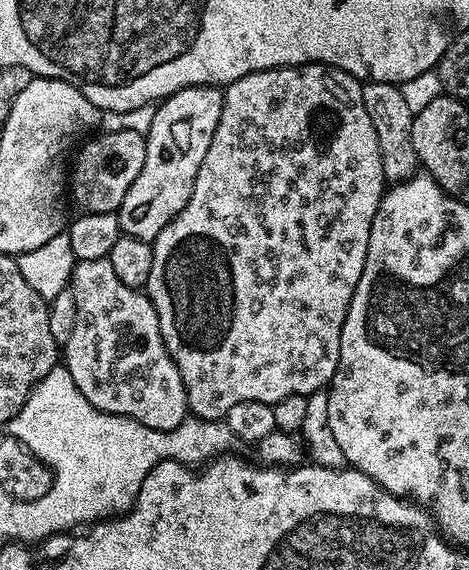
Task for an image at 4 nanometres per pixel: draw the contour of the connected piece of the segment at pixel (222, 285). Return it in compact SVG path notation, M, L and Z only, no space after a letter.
M297 64L297 65L296 65L296 66L294 66L294 68L268 68L268 69L267 69L267 70L263 70L263 71L262 71L262 72L252 72L252 73L251 73L251 74L247 74L247 75L246 75L246 76L244 76L244 77L243 77L243 78L239 78L239 79L238 79L238 80L236 80L236 81L235 81L235 82L231 82L231 83L230 83L230 84L228 84L228 85L227 85L227 87L226 87L226 88L225 88L225 89L224 89L224 92L223 92L223 110L222 110L222 111L221 111L221 113L220 113L220 114L219 114L219 122L218 122L218 123L217 123L217 125L216 125L216 126L215 126L215 138L211 138L211 146L207 146L207 158L203 158L203 166L199 166L199 174L198 174L198 175L197 175L197 177L196 177L196 178L195 178L195 186L194 186L194 187L193 187L193 189L192 189L192 190L191 190L191 198L190 198L190 199L189 199L189 201L188 201L188 202L187 202L187 206L183 206L183 210L179 210L179 214L178 214L178 215L177 215L177 216L176 216L176 218L175 218L175 219L173 219L173 221L171 221L171 223L169 223L169 224L168 224L168 225L167 225L167 226L163 226L163 230L162 230L162 231L161 231L161 232L160 232L160 234L159 234L159 235L158 235L158 236L157 236L157 239L156 239L156 240L154 240L154 241L152 241L152 245L153 245L153 257L152 257L152 258L151 258L151 278L150 278L150 279L149 279L149 282L148 282L148 285L147 285L147 295L148 295L148 298L149 298L149 301L151 301L151 302L152 302L152 304L153 304L153 305L154 305L154 306L155 306L155 310L156 310L156 311L157 311L157 313L158 313L158 314L159 314L159 330L160 330L160 331L161 331L161 333L162 333L162 334L163 334L163 342L164 342L164 343L165 343L165 345L166 345L166 346L167 346L167 350L168 350L168 351L169 351L169 353L170 353L170 354L171 354L171 358L172 358L172 359L173 359L173 361L174 361L174 362L175 362L175 366L179 366L179 374L180 374L180 375L181 375L181 377L182 377L182 378L183 378L183 386L184 386L184 387L185 387L185 389L186 389L186 390L187 390L187 402L188 402L188 403L189 403L189 410L190 410L190 413L192 413L192 415L193 415L193 416L194 416L194 417L196 417L196 419L199 419L199 420L224 420L224 419L225 419L225 416L226 416L226 414L228 414L228 412L229 412L229 411L230 411L230 410L231 410L231 406L235 406L235 405L237 405L237 404L238 404L238 402L243 402L243 401L244 401L244 400L250 400L250 401L251 401L251 402L263 402L263 403L264 403L264 404L271 404L271 405L275 405L275 404L278 404L278 403L279 403L279 402L280 402L280 401L281 401L281 400L282 400L282 399L283 399L283 398L287 398L287 397L288 397L288 396L290 396L290 395L291 395L291 394L299 394L299 395L300 395L300 396L309 396L309 395L310 395L310 394L312 394L312 392L319 392L319 391L322 391L322 389L324 389L324 388L325 388L325 387L326 387L326 385L328 385L328 384L329 384L329 383L330 383L330 381L332 381L332 379L333 379L333 375L334 375L334 374L335 374L335 370L336 370L336 369L337 369L337 367L338 367L338 366L339 366L339 350L340 350L340 349L341 349L341 331L342 331L342 330L343 330L343 322L344 322L344 321L345 321L345 319L346 319L346 318L347 318L347 310L348 310L348 309L349 309L349 307L350 307L350 306L351 306L351 298L352 298L352 297L353 297L353 295L354 295L354 294L355 294L355 286L359 286L359 278L360 278L360 277L361 277L361 275L362 275L362 274L363 274L363 266L364 266L364 265L365 265L365 259L366 259L366 258L367 258L367 242L368 242L368 241L369 241L369 239L370 239L370 238L371 238L371 222L372 222L372 221L373 221L373 219L374 219L374 218L375 218L375 210L379 210L379 202L380 202L380 201L381 201L381 197L382 197L382 196L384 196L384 195L385 195L385 193L386 193L386 191L387 191L387 181L386 181L386 178L385 178L385 175L384 175L384 174L383 174L383 164L382 164L382 162L381 162L381 155L380 155L380 154L379 154L379 140L378 140L378 138L377 138L377 135L376 135L376 134L375 134L375 126L371 126L371 114L367 114L367 106L366 106L366 105L365 105L365 103L364 103L364 102L363 102L363 84L362 84L362 81L360 81L360 80L356 80L356 78L355 78L355 77L353 77L353 76L352 76L352 75L351 75L351 74L347 74L347 73L346 73L346 72L344 72L344 71L343 71L343 70L339 70L339 69L338 69L338 68L332 68L332 67L331 67L331 66L330 66L330 64Z

